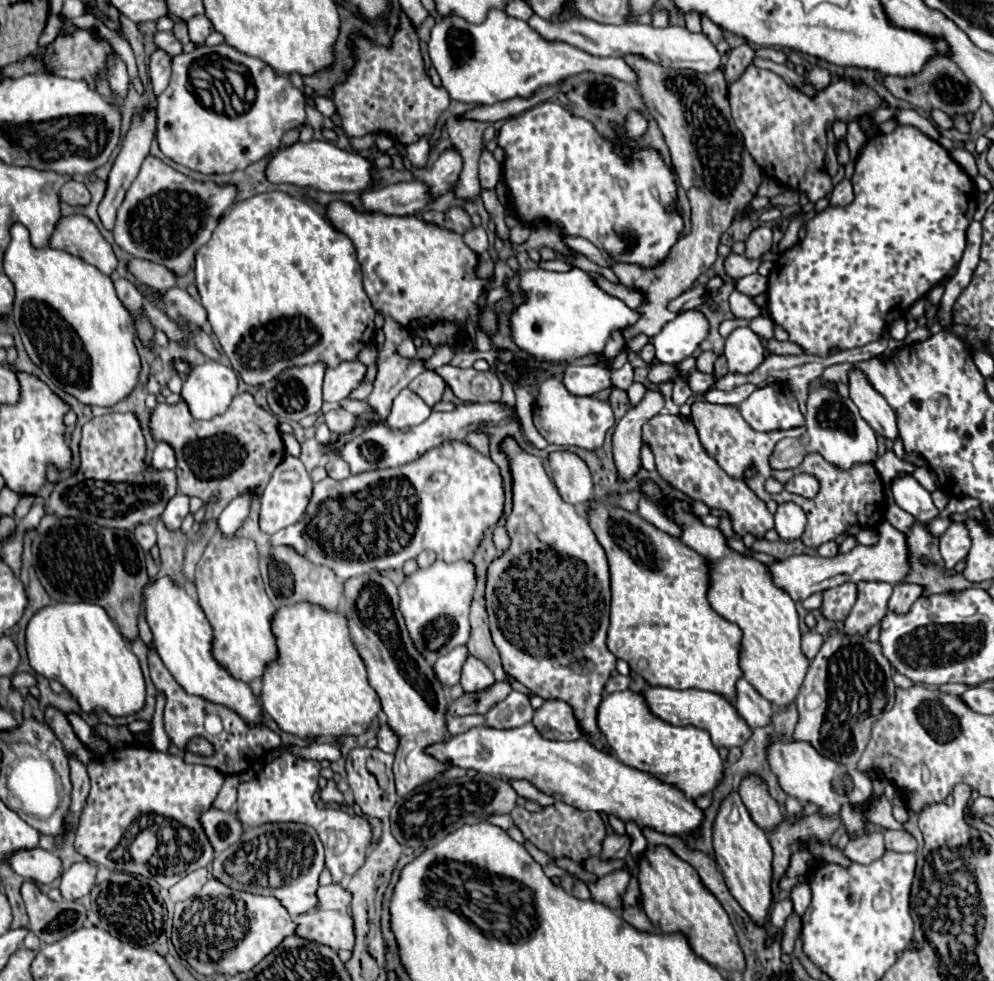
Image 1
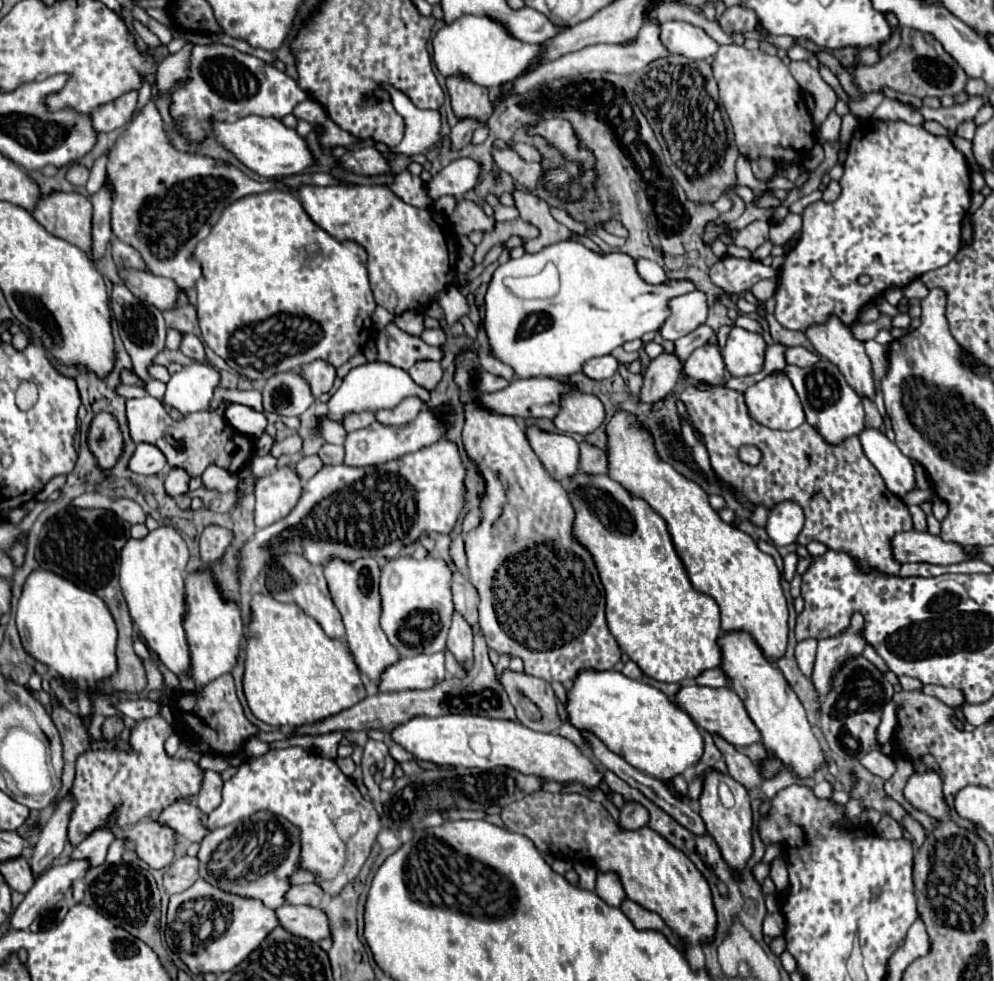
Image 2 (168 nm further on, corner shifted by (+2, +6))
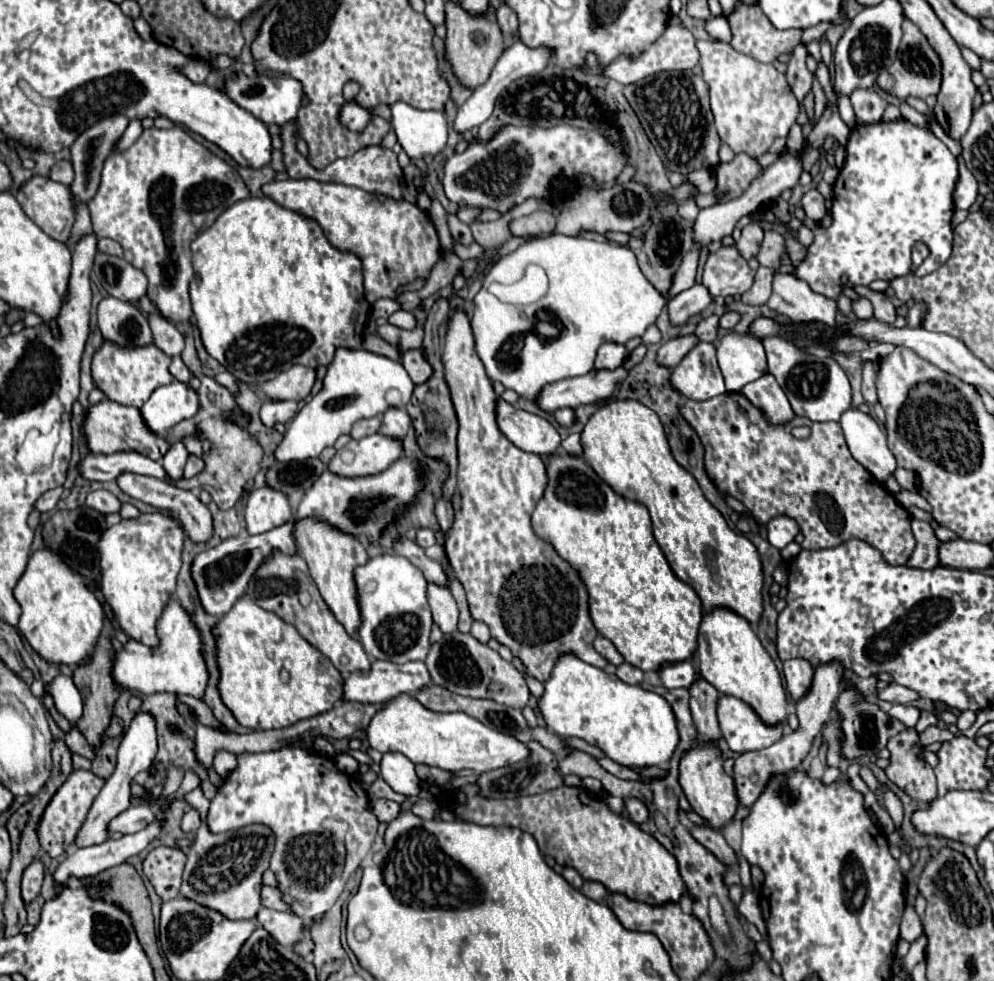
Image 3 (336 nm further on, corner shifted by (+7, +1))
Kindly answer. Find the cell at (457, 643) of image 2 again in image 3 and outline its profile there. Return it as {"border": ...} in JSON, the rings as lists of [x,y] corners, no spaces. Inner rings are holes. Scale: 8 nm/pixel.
{"border":[[[427,583],[427,599],[431,605],[433,621],[441,627],[443,633],[457,631],[459,609],[447,587],[437,587],[437,583]]]}

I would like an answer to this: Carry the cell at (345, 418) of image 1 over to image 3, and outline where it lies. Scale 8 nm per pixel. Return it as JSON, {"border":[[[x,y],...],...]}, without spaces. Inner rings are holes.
{"border":[[[371,417],[371,419],[361,419],[353,425],[351,429],[351,437],[353,439],[361,439],[365,435],[373,435],[379,431],[379,425],[381,425],[381,417]]]}

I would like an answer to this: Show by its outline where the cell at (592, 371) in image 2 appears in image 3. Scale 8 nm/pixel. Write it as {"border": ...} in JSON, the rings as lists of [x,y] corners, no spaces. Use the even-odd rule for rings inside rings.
{"border":[[[603,343],[599,347],[599,353],[597,353],[595,369],[615,369],[615,367],[623,365],[625,355],[627,355],[625,345],[621,345],[621,343]]]}

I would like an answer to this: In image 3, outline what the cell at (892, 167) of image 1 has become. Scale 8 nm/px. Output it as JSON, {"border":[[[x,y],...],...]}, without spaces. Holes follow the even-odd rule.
{"border":[[[907,119],[899,121],[879,121],[869,125],[855,125],[847,143],[847,159],[839,177],[833,185],[833,223],[825,229],[815,231],[815,241],[809,245],[809,253],[803,263],[797,265],[795,275],[809,283],[809,287],[825,297],[837,299],[841,293],[841,275],[847,275],[849,287],[869,285],[875,279],[893,281],[909,273],[927,275],[941,267],[951,255],[953,241],[953,191],[957,183],[957,159],[949,147],[937,139],[929,129],[909,123]],[[917,241],[923,241],[929,247],[925,261],[913,271],[911,249]]]}

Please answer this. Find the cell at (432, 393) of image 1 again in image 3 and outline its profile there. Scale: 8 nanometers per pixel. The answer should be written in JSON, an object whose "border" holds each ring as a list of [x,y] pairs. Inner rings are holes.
{"border":[[[417,349],[417,351],[405,351],[403,353],[403,367],[409,373],[411,381],[417,383],[417,385],[425,383],[431,377],[431,373],[433,373],[433,369],[427,363],[427,359],[425,359],[425,355],[423,355],[421,349]]]}

